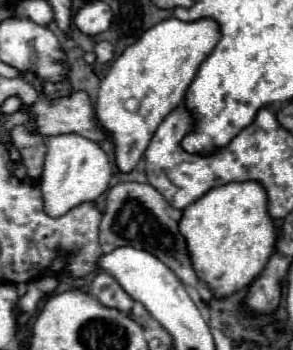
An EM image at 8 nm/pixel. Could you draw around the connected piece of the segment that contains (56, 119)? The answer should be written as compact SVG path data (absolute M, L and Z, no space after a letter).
M74 92L72 96L54 102L38 100L32 108L32 118L38 124L38 132L44 136L76 132L94 142L106 138L106 132L94 118L94 108L86 92Z

